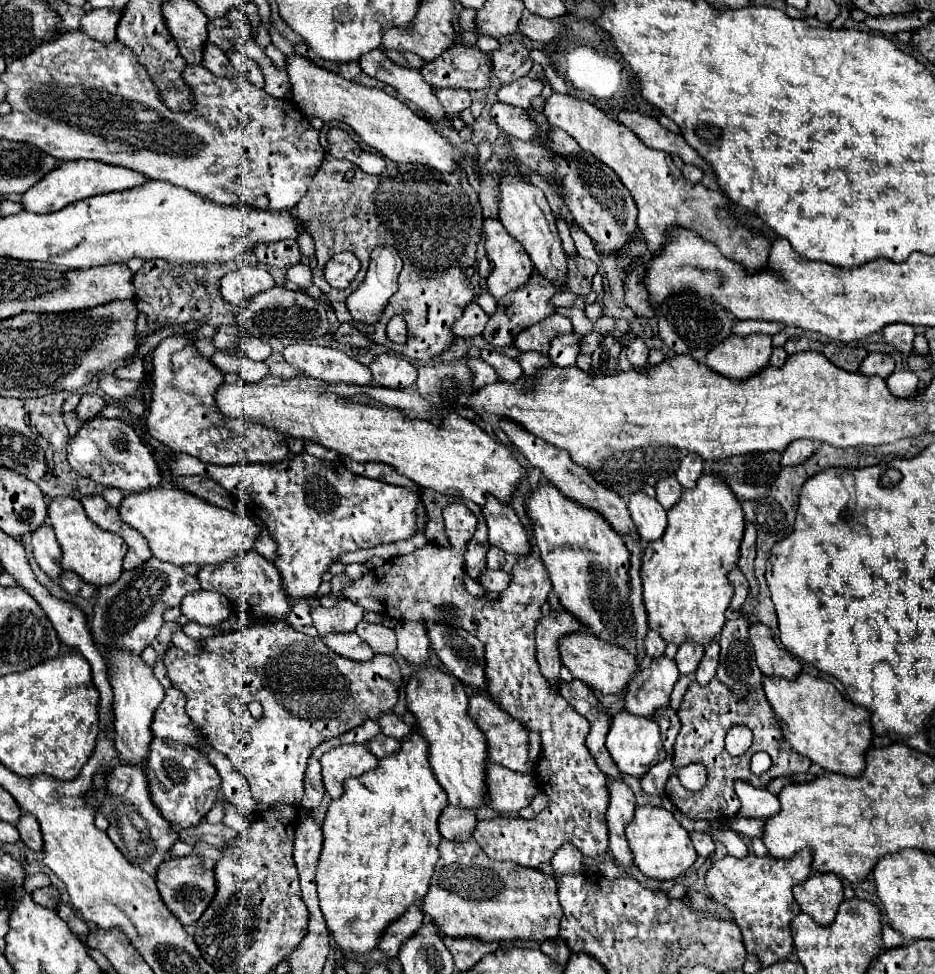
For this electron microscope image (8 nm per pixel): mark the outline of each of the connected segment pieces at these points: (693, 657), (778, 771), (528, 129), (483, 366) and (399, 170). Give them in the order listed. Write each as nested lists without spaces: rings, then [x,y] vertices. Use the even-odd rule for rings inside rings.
[[[682,643],[676,653],[676,665],[680,675],[692,675],[704,657],[702,647],[692,647],[690,643]]]
[[[712,679],[708,685],[698,685],[694,681],[684,695],[684,701],[678,709],[678,717],[680,717],[682,727],[680,727],[680,733],[678,733],[676,745],[674,745],[674,767],[684,767],[688,763],[702,763],[702,765],[706,765],[708,781],[698,793],[690,793],[680,785],[678,775],[672,775],[666,783],[666,795],[680,813],[684,813],[686,817],[690,817],[694,821],[698,821],[698,819],[724,821],[724,819],[734,817],[740,807],[740,801],[736,799],[736,793],[732,787],[736,779],[748,779],[754,787],[764,789],[770,779],[790,775],[790,773],[806,773],[810,767],[810,761],[806,757],[798,755],[796,751],[792,751],[788,747],[788,741],[782,737],[780,725],[776,723],[776,719],[772,715],[770,703],[766,701],[762,687],[756,687],[756,691],[752,691],[752,697],[748,697],[746,701],[740,701],[718,679]],[[738,723],[748,725],[748,729],[754,733],[754,741],[744,755],[732,757],[724,749],[724,737],[726,737],[728,729]],[[756,751],[766,751],[772,757],[772,767],[764,775],[752,775],[752,771],[750,771],[750,757]]]
[[[494,103],[490,109],[490,115],[494,119],[494,123],[508,135],[514,135],[518,139],[530,139],[538,133],[536,123],[532,123],[526,115],[526,111],[518,109],[518,107],[508,107],[504,103]]]
[[[466,355],[466,363],[468,363],[468,369],[472,371],[472,385],[474,385],[474,389],[480,389],[484,385],[500,381],[496,371],[492,371],[492,367],[482,357]]]
[[[326,151],[306,195],[296,205],[296,217],[316,245],[318,265],[314,267],[314,285],[328,297],[338,321],[360,327],[372,341],[384,345],[388,353],[400,353],[408,359],[428,363],[454,345],[456,335],[452,325],[474,299],[474,285],[466,279],[466,269],[476,263],[476,245],[482,239],[482,207],[478,193],[464,173],[440,175],[432,169],[404,169],[404,165],[388,159],[386,163],[386,171],[368,175],[350,161],[332,159]],[[386,245],[394,247],[404,261],[398,277],[400,287],[388,301],[378,323],[366,325],[352,319],[346,297],[362,285],[370,265],[370,253]],[[342,251],[352,251],[360,259],[360,271],[350,287],[334,289],[324,279],[324,267],[330,261],[328,257]],[[394,315],[402,315],[408,323],[406,345],[396,345],[386,335],[386,323]]]

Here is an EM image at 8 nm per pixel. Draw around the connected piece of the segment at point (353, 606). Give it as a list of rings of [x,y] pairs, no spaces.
[[[340,597],[338,603],[330,609],[314,607],[310,611],[310,615],[314,619],[314,627],[318,629],[320,635],[354,631],[356,625],[364,619],[364,613],[366,613],[366,609],[354,601],[350,603],[348,597]]]

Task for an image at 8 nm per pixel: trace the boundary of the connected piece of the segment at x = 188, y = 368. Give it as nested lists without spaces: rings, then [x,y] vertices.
[[[166,337],[162,339],[154,353],[152,353],[152,401],[150,401],[150,411],[146,417],[146,427],[148,433],[170,447],[172,451],[184,451],[188,455],[198,457],[202,463],[216,463],[216,465],[234,465],[234,463],[280,463],[288,459],[288,443],[286,437],[276,433],[276,431],[266,431],[260,425],[248,423],[246,419],[228,419],[222,417],[216,403],[214,403],[214,391],[218,385],[224,381],[222,371],[212,365],[210,359],[206,359],[200,349],[194,345],[190,337]]]

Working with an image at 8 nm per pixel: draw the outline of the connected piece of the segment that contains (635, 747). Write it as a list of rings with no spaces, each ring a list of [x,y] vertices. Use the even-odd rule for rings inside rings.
[[[620,711],[612,717],[610,733],[606,737],[606,747],[622,773],[632,775],[636,779],[644,777],[648,773],[648,769],[658,763],[658,753],[660,753],[658,745],[662,745],[662,739],[660,739],[658,723],[654,719],[644,719],[644,717],[636,717],[636,715],[632,717],[632,713],[628,713],[628,711]]]

